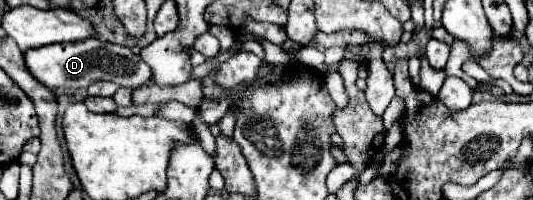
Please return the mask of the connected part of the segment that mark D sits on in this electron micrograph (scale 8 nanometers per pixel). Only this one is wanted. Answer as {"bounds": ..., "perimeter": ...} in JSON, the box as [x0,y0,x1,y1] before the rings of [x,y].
{"bounds":[23,38,151,90],"perimeter":[[[87,38],[83,42],[65,42],[65,44],[55,44],[55,46],[41,46],[35,50],[27,50],[23,56],[25,56],[25,66],[31,72],[31,76],[51,90],[87,88],[89,84],[97,80],[109,80],[123,88],[139,88],[151,82],[151,70],[139,58],[139,50],[103,42],[99,38]]]}

